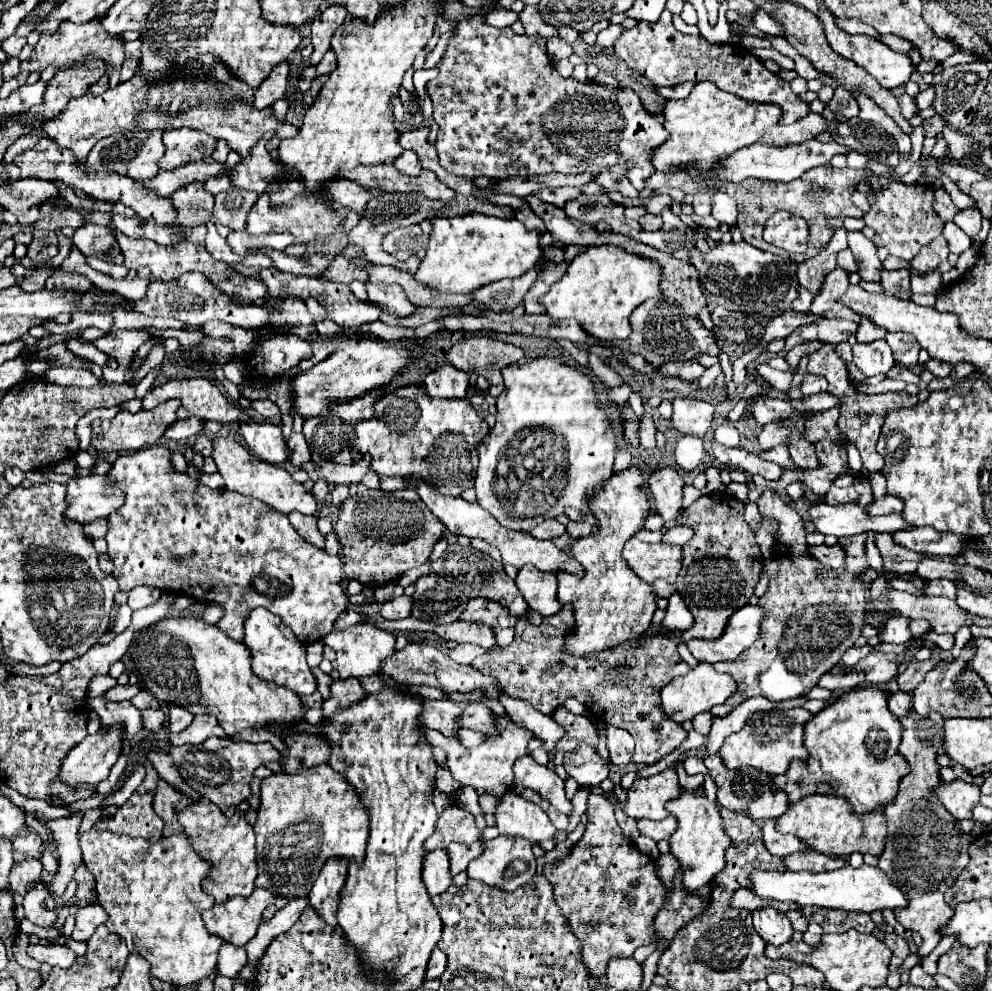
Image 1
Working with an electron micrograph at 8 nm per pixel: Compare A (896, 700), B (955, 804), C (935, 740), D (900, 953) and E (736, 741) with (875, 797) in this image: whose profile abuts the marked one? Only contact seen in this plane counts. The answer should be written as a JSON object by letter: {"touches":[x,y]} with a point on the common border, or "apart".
{"A":{"touches":[890,709]},"B":"apart","C":{"touches":[904,759]},"D":"apart","E":{"touches":[803,746]}}

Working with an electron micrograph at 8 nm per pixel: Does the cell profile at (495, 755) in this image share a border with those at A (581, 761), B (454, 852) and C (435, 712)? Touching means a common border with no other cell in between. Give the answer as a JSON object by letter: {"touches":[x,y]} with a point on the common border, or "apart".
{"A":"apart","B":"apart","C":{"touches":[439,731]}}

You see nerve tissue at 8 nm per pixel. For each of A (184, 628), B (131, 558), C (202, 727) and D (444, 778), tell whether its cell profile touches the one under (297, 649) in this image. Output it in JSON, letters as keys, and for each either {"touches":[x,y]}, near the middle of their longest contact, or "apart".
{"A":{"touches":[265,679]},"B":{"touches":[278,617]},"C":"apart","D":"apart"}

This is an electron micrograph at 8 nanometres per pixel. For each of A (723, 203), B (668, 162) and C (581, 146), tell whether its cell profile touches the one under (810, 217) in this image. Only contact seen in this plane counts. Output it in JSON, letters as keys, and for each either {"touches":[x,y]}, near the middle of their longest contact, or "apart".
{"A":{"touches":[734,201]},"B":{"touches":[670,173]},"C":{"touches":[647,178]}}

